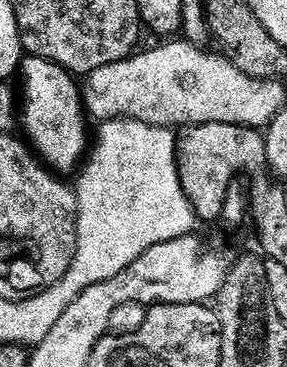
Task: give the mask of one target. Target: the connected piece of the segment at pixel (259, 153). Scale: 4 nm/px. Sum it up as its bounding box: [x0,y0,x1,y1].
[176,123,268,219]

